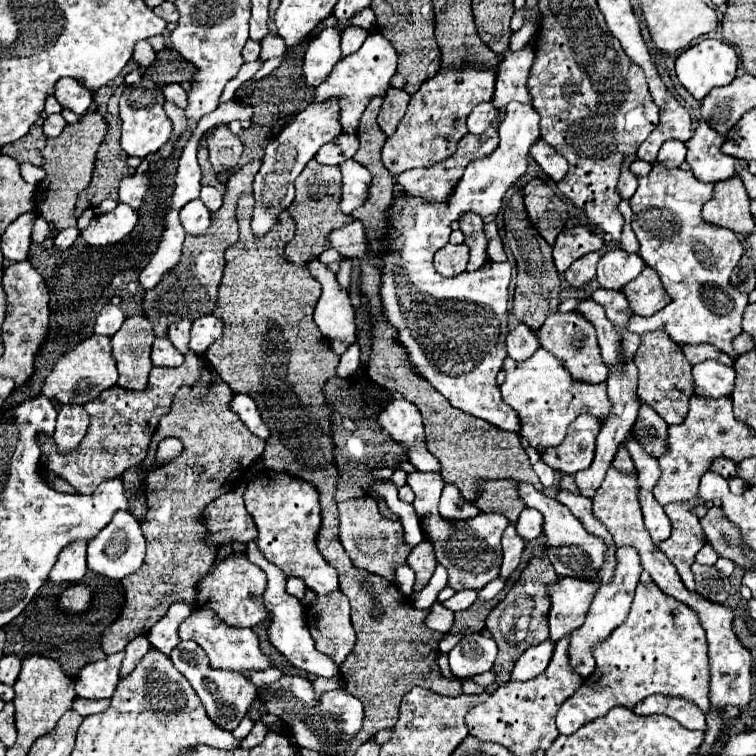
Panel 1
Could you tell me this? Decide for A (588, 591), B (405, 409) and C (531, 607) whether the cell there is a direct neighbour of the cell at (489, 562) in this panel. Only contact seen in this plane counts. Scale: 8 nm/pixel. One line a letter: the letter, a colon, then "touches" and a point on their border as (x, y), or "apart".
A: apart
B: touches (428, 470)
C: apart

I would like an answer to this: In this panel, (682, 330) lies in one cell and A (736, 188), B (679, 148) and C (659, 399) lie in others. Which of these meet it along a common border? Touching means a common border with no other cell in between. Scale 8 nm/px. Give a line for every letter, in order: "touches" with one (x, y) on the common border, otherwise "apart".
A: touches (710, 222)
B: touches (666, 166)
C: touches (666, 333)

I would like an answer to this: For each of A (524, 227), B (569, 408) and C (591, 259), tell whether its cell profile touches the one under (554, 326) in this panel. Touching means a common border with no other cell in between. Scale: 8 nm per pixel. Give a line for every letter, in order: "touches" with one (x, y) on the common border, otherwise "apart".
A: touches (545, 319)
B: touches (566, 369)
C: apart

